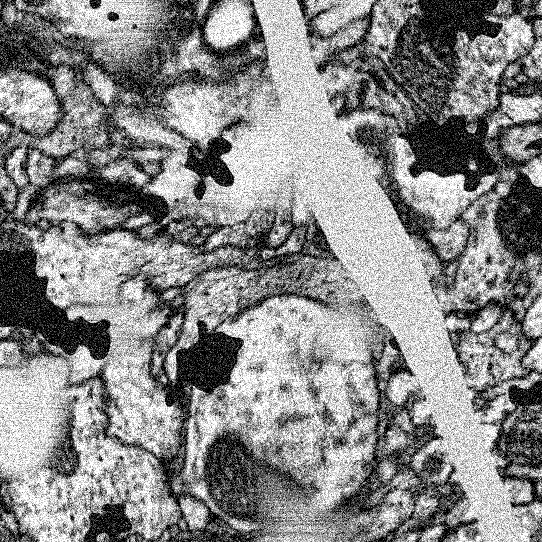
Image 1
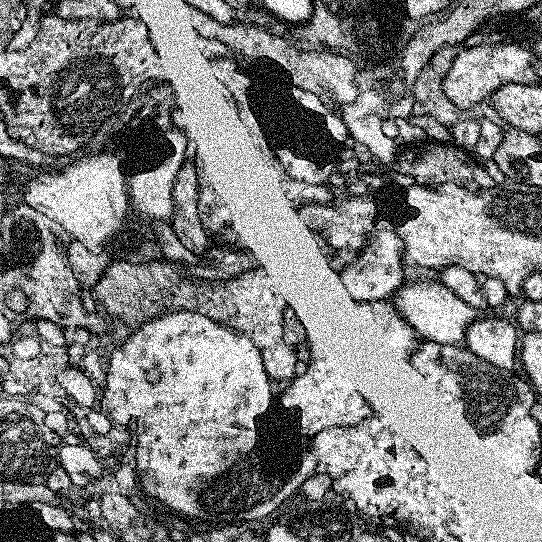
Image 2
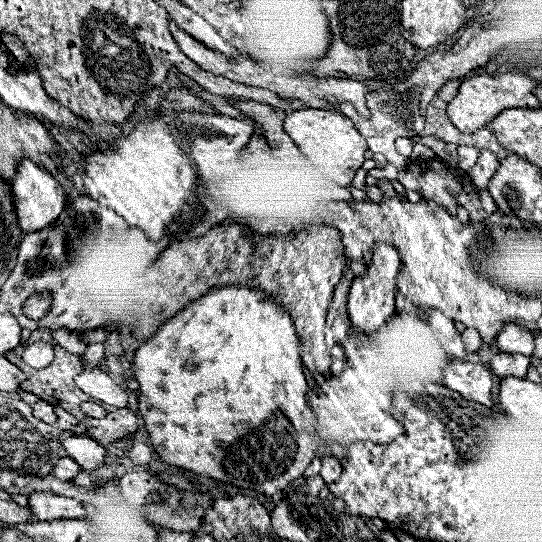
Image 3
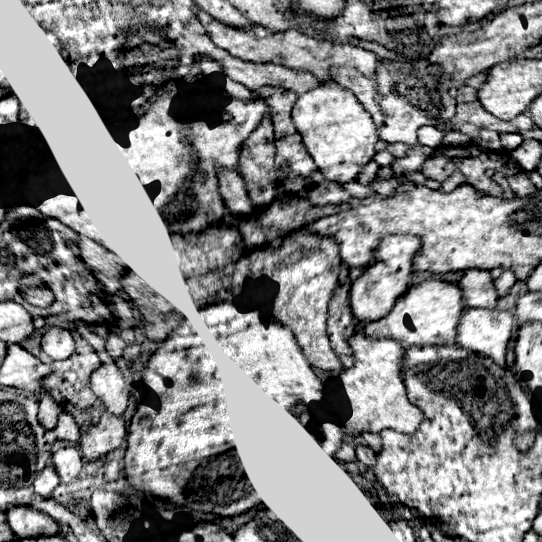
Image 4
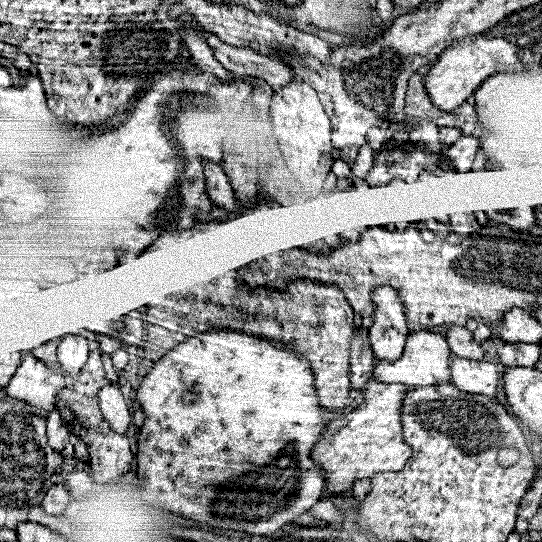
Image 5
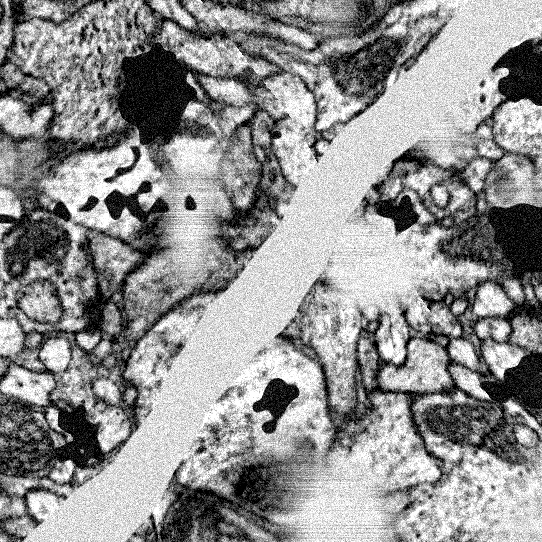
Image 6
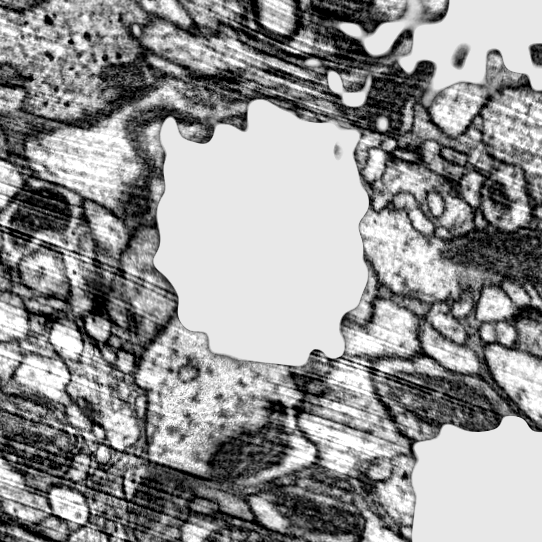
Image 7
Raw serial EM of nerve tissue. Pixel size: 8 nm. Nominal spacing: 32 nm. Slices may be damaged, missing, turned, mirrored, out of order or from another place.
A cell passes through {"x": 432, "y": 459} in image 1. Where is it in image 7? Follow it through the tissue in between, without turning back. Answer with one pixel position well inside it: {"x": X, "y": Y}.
{"x": 103, "y": 455}

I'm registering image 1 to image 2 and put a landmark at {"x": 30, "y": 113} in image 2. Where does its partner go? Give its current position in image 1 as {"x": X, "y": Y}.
{"x": 471, "y": 80}

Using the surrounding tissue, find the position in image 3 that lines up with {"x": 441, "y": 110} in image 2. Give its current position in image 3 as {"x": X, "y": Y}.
{"x": 447, "y": 133}

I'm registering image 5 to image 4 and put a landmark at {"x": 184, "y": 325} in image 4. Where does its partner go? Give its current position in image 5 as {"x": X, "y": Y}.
{"x": 187, "y": 344}

